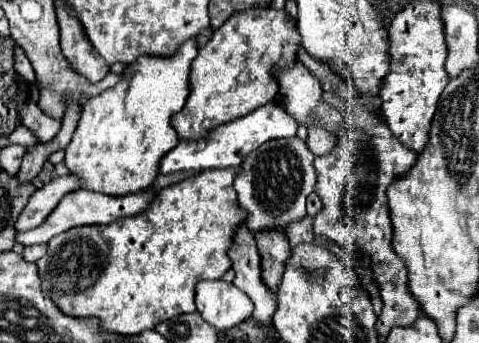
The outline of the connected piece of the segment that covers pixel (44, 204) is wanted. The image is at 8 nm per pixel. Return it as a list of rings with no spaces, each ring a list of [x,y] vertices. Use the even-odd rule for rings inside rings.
[[[66,175],[66,177],[52,179],[44,187],[36,189],[34,195],[28,199],[28,205],[24,207],[20,219],[16,219],[16,231],[22,233],[38,227],[52,213],[52,207],[56,207],[66,193],[80,189],[80,183],[76,181],[78,181],[76,177]]]

